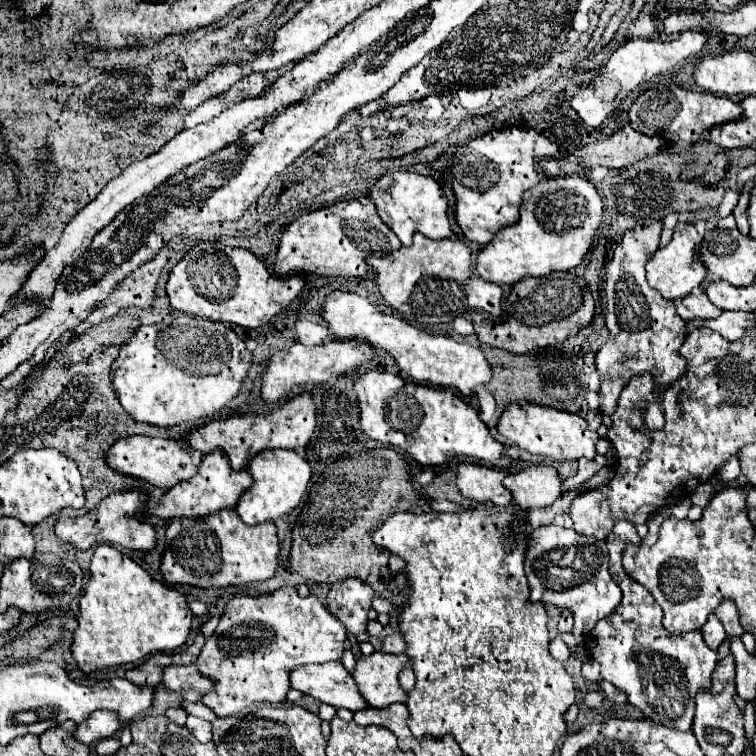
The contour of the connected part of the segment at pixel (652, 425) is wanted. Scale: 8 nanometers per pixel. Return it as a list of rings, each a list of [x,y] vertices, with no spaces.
[[[661,399],[655,401],[655,405],[647,407],[645,413],[645,421],[649,429],[661,429],[663,427],[663,407],[661,407]]]

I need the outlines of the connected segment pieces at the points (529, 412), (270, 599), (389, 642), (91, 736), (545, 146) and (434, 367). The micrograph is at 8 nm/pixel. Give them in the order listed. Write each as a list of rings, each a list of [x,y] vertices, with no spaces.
[[[517,401],[511,403],[499,423],[497,423],[497,431],[507,437],[509,441],[513,441],[517,447],[533,453],[533,455],[541,455],[547,457],[551,461],[569,461],[569,459],[593,459],[595,457],[595,443],[599,439],[597,433],[589,431],[587,421],[575,413],[569,411],[557,411],[553,407],[545,407],[545,405],[537,405],[531,401]]]
[[[281,587],[269,595],[249,597],[249,595],[235,595],[215,629],[215,633],[205,641],[195,667],[203,677],[209,677],[215,687],[203,695],[201,703],[209,707],[217,717],[227,717],[237,711],[247,709],[253,703],[273,703],[279,705],[285,701],[289,691],[289,673],[291,669],[307,663],[325,663],[325,661],[339,661],[345,647],[345,627],[339,619],[331,617],[327,607],[315,597],[299,597],[295,587]]]
[[[399,631],[383,637],[383,643],[381,643],[381,651],[387,651],[387,653],[403,653],[403,639],[399,637]]]
[[[95,711],[87,719],[77,723],[73,737],[75,737],[75,741],[79,741],[83,745],[91,745],[91,743],[111,737],[117,729],[119,729],[119,723],[115,721],[115,713]]]
[[[505,127],[483,137],[457,145],[447,163],[451,163],[451,187],[455,193],[455,221],[463,235],[479,245],[487,245],[503,225],[513,225],[519,217],[521,195],[537,185],[535,163],[545,157],[557,157],[559,151],[541,133],[533,129]]]
[[[333,291],[323,301],[319,313],[335,339],[359,339],[391,353],[401,371],[415,383],[431,383],[443,389],[461,391],[461,395],[471,397],[475,385],[485,385],[491,381],[491,365],[487,363],[479,347],[457,343],[441,335],[429,335],[395,315],[381,313],[357,293]]]

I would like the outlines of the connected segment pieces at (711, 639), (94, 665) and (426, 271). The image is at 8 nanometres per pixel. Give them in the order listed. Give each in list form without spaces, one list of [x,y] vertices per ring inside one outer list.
[[[711,615],[711,617],[707,619],[707,625],[703,627],[703,641],[705,641],[707,647],[713,649],[713,651],[717,651],[717,647],[725,641],[723,625],[721,625],[721,621],[719,621],[715,615]]]
[[[99,545],[95,549],[89,571],[91,577],[79,601],[79,617],[77,617],[79,625],[73,631],[73,643],[71,643],[73,659],[77,661],[77,667],[83,673],[137,663],[137,659],[143,659],[151,653],[175,651],[187,641],[191,633],[193,613],[189,611],[187,601],[179,591],[169,589],[163,583],[151,579],[151,575],[145,569],[141,569],[133,559],[129,559],[111,545]]]
[[[413,233],[413,243],[407,247],[403,245],[401,249],[389,253],[383,261],[383,265],[375,267],[377,273],[377,287],[381,297],[399,313],[403,315],[415,315],[417,321],[421,323],[451,323],[455,317],[465,317],[471,319],[471,313],[481,307],[481,305],[499,305],[501,301],[501,287],[497,287],[495,283],[489,283],[485,279],[481,279],[475,273],[473,261],[471,261],[471,251],[465,243],[461,243],[459,239],[441,239],[441,241],[433,241],[423,237],[421,233]]]

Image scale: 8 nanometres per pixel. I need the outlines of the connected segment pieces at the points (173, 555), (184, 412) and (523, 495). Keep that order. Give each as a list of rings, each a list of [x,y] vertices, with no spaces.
[[[233,509],[205,517],[177,517],[167,521],[161,575],[169,585],[227,587],[265,581],[277,571],[279,539],[273,523],[245,525]]]
[[[179,311],[169,317],[171,323],[137,327],[111,363],[111,387],[123,409],[135,421],[159,427],[211,417],[239,393],[253,361],[231,327]]]
[[[531,465],[507,475],[503,485],[513,493],[513,501],[525,509],[547,507],[561,497],[561,479],[551,465]]]

